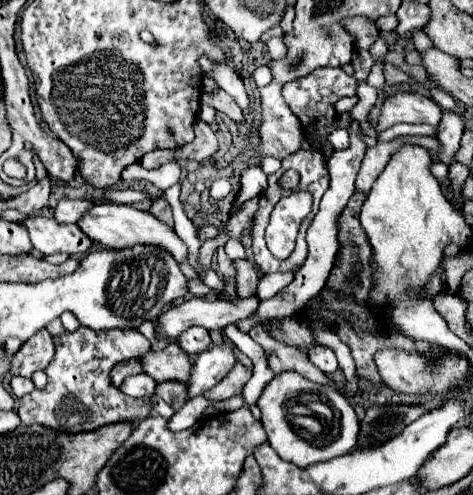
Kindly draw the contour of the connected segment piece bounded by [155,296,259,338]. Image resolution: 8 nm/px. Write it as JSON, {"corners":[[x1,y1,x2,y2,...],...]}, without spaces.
{"corners":[[251,296,245,300,205,300,205,298,189,298,181,306,169,308,161,312,155,320,155,336,177,338,185,328,203,326,207,330,221,330,231,322,251,316,257,310,259,298]]}

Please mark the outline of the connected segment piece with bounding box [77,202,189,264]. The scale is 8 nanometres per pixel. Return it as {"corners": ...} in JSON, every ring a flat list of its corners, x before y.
{"corners":[[103,202,93,206,79,222,81,230,91,238,93,244,103,244,107,248,133,248,137,244,141,246,155,246,155,248,165,248,165,252,169,252,177,264,187,264,189,262,189,252,185,242,175,234,175,230,167,224,163,224,161,220,157,220,153,214,143,212,135,206,123,206,123,204,111,204,111,202]]}

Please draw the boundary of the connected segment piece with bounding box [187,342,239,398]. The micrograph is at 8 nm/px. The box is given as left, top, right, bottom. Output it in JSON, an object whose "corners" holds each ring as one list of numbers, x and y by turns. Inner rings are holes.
{"corners":[[221,342,201,352,199,358,195,360,191,382,187,386,189,398,195,398,203,394,205,390,213,388,217,382,221,382,231,372,231,368,237,364,237,360,239,360,237,354,227,342]]}

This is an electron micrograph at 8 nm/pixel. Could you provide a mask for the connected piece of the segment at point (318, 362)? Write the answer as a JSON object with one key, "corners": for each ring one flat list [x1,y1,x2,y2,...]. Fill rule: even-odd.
{"corners":[[313,346,313,348,309,348,309,360,321,370,321,372,325,372,325,374,331,374,331,372,335,372,339,366,337,366,337,358,335,358,335,354,333,354,333,350,331,348,327,348,327,346]]}

